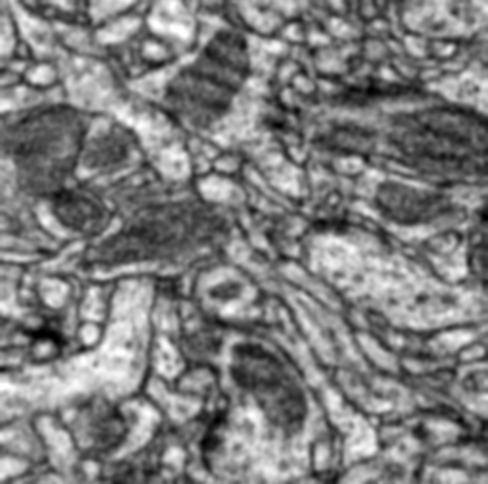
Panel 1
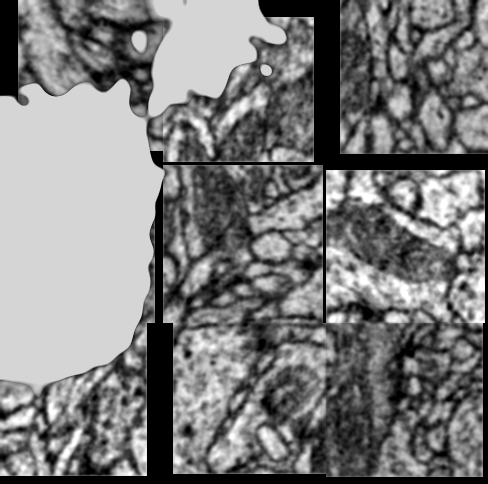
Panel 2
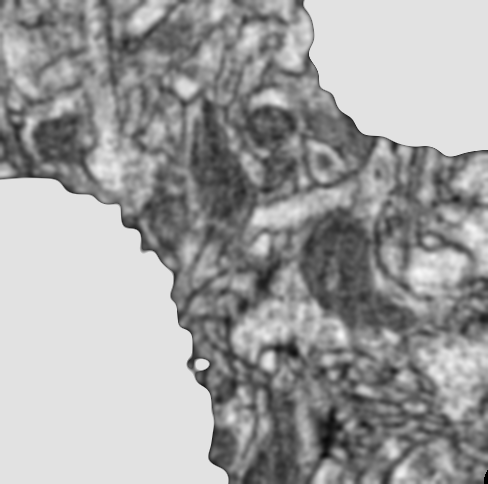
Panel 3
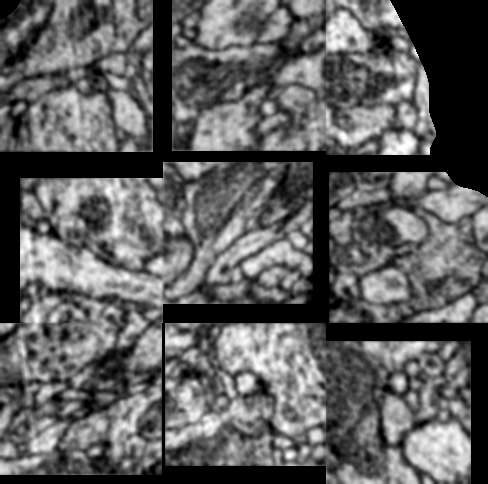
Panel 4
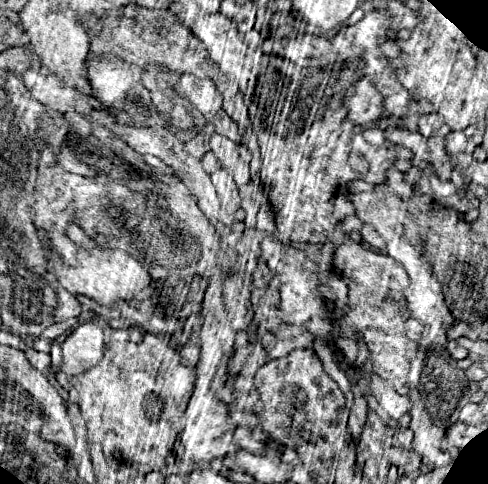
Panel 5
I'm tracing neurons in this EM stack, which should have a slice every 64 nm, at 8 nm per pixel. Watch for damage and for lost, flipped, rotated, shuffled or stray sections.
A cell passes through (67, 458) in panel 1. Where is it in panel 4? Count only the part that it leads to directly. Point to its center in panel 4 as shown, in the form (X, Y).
(276, 27)

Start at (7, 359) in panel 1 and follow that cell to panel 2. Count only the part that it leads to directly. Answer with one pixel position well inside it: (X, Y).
(68, 4)

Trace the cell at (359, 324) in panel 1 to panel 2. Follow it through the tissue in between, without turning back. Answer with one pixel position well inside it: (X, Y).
(130, 362)

